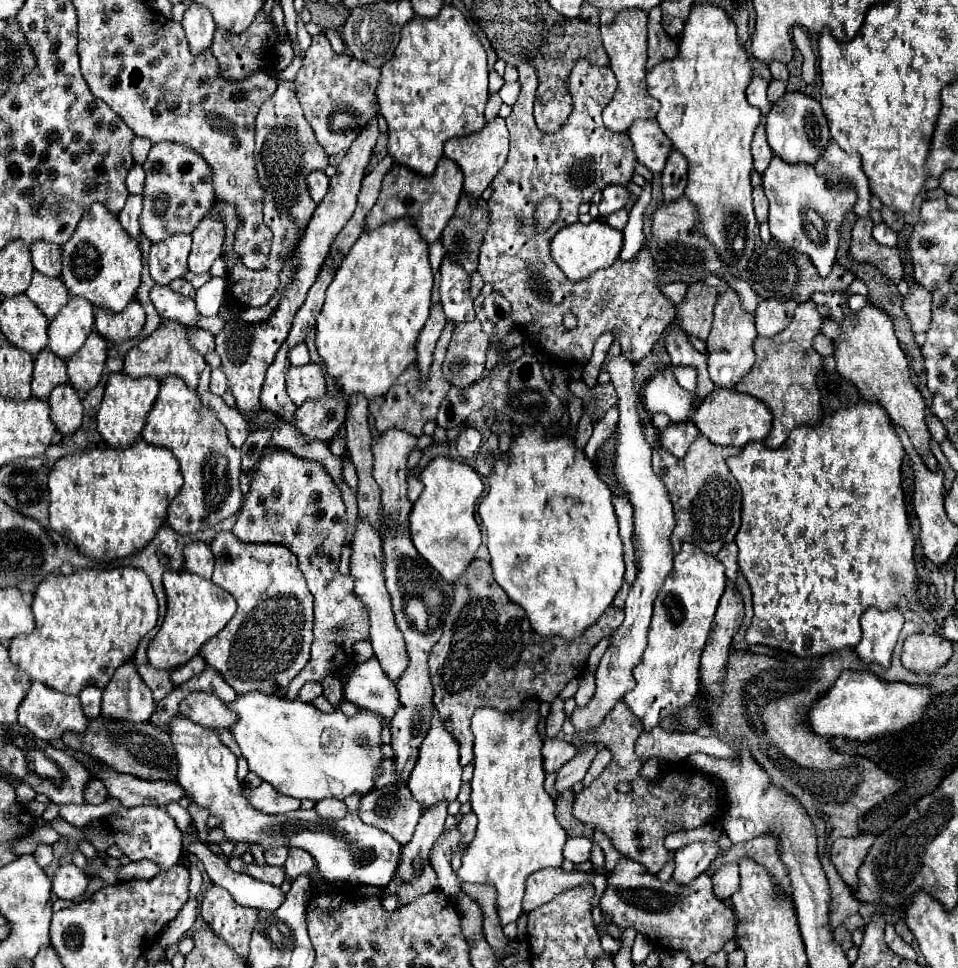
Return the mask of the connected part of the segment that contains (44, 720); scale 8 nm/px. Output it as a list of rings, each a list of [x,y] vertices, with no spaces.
[[[37,681],[31,683],[31,689],[29,689],[27,697],[19,705],[19,723],[47,743],[59,741],[65,731],[85,733],[87,721],[89,719],[85,717],[85,713],[81,709],[79,697],[67,697],[63,693],[55,693],[53,689],[47,689],[43,683],[37,683]]]

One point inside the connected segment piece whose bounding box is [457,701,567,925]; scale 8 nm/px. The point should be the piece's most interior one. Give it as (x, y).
(517, 834)

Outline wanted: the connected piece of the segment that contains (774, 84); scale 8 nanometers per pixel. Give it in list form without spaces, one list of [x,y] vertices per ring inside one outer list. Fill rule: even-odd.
[[[771,81],[771,95],[769,95],[769,101],[771,101],[771,105],[773,103],[777,103],[783,95],[785,95],[785,89],[787,89],[787,83],[785,81]]]

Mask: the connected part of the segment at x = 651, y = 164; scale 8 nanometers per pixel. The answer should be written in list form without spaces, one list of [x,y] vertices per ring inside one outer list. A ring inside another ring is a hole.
[[[655,119],[635,121],[629,129],[629,137],[633,141],[637,161],[645,165],[651,173],[661,173],[671,151],[671,141],[659,129],[657,121]]]

